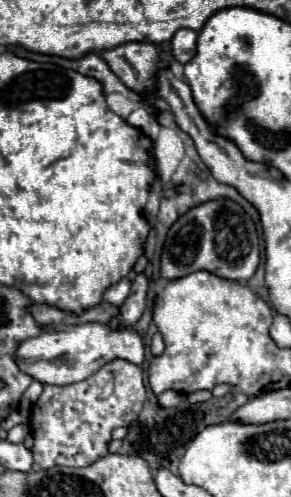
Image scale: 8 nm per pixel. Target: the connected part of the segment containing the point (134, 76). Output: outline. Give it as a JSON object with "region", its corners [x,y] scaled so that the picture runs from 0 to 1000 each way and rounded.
{"region":[[[426,87],[392,99],[344,103],[344,115],[433,175],[474,187],[522,179],[536,171],[536,143],[577,131],[577,123],[543,115],[543,91],[522,87]]]}

